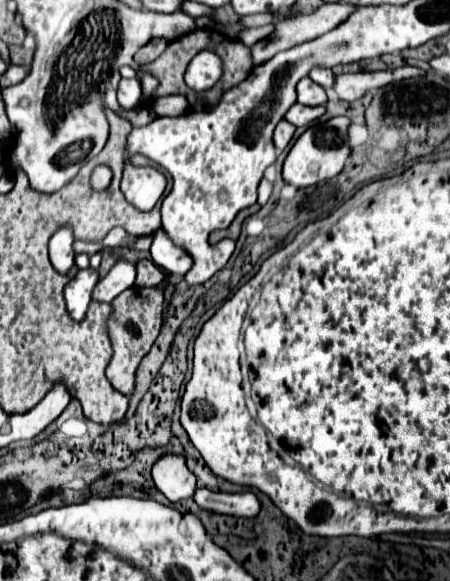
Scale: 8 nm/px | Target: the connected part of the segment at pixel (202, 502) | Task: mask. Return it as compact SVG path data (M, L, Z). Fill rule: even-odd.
M198 488L194 494L194 502L204 510L210 510L216 514L242 516L242 518L254 518L260 510L260 502L252 492L228 494L228 492L214 492L208 488Z

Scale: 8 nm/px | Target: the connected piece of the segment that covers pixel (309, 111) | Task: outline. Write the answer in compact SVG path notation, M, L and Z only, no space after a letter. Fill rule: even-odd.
M294 104L288 112L286 112L286 120L292 122L294 126L306 126L312 120L320 118L326 112L326 106L302 106L302 104Z

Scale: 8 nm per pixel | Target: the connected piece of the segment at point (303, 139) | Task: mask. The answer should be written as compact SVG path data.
M344 116L332 118L328 122L314 122L290 148L290 152L284 160L284 166L282 166L284 182L298 186L298 188L306 188L306 186L312 186L320 180L334 178L344 168L346 158L350 154L348 124L350 124L350 120Z

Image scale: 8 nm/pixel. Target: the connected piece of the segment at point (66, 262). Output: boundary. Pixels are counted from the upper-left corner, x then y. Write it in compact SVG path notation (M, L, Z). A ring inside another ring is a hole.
M68 226L58 230L52 236L52 266L56 272L66 274L74 266L74 250L72 250L74 236Z

